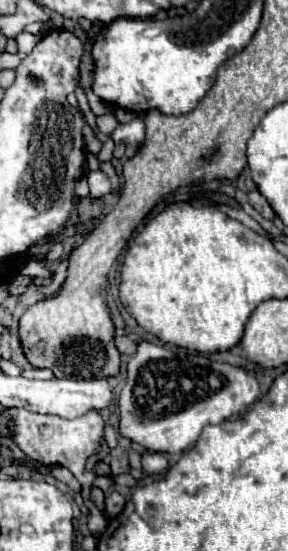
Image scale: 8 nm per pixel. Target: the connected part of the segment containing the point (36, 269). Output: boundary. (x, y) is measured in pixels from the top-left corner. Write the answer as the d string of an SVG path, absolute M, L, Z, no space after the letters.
M30 259L28 264L24 263L20 269L19 273L23 275L28 274L28 276L54 276L54 272L52 270L46 270L37 260Z

